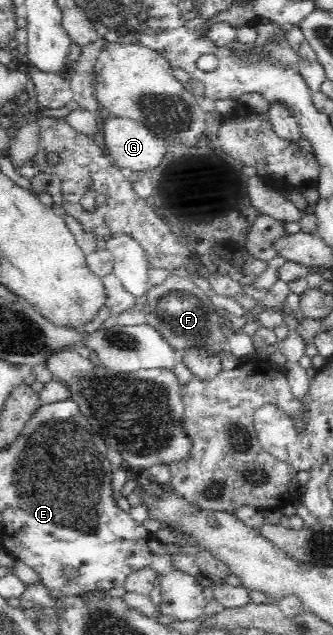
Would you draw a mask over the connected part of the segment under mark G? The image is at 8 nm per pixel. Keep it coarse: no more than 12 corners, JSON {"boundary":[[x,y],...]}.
{"boundary":[[105,114],[109,158],[125,172],[162,165],[169,142]]}

